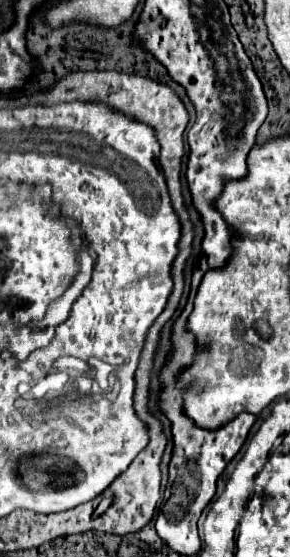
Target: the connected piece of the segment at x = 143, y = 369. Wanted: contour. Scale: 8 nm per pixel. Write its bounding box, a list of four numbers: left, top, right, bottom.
[41,349,167,537]

